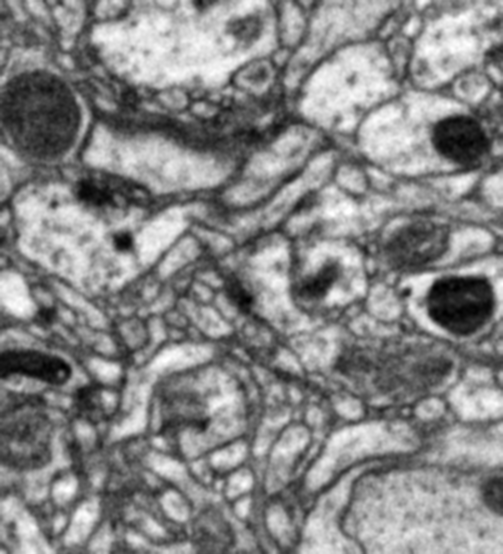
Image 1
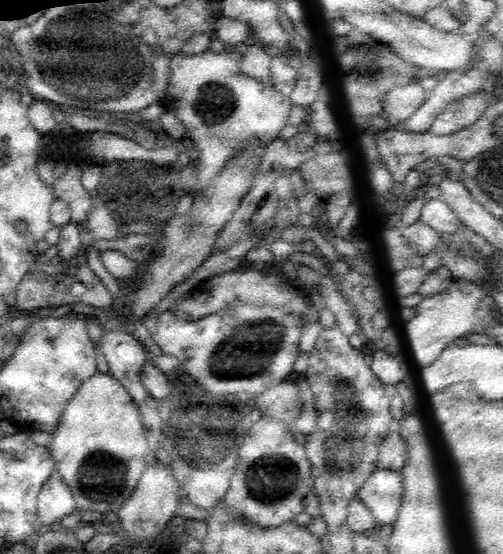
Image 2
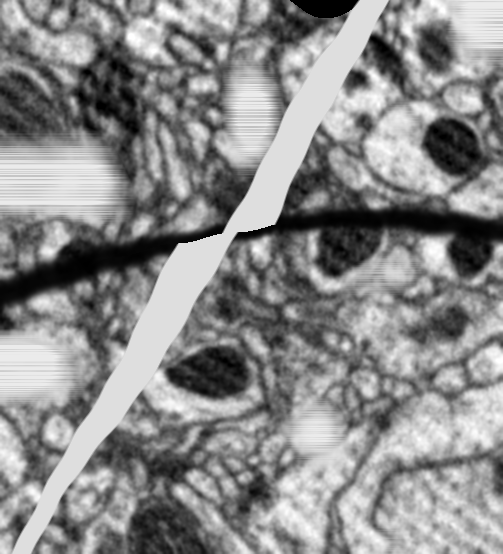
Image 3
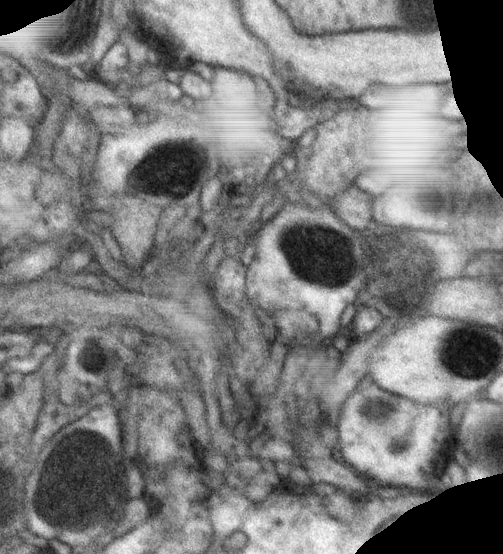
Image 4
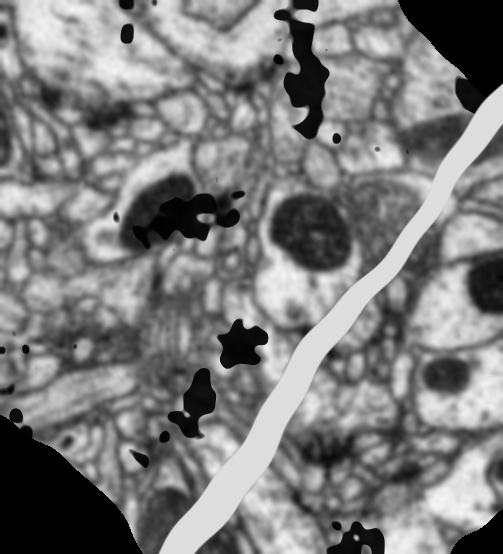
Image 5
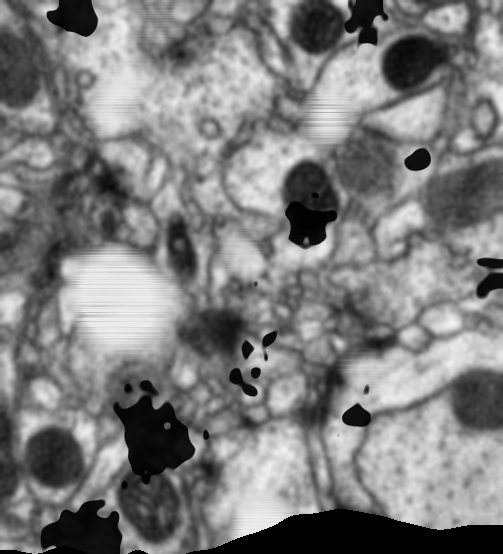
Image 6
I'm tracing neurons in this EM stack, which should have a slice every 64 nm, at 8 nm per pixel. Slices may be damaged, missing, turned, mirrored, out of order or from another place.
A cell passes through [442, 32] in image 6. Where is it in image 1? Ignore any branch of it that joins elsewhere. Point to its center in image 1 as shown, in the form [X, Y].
[471, 87]

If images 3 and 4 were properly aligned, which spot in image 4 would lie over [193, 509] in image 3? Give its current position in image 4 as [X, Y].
[97, 37]

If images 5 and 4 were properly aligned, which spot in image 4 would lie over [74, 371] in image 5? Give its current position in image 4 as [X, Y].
[53, 282]

